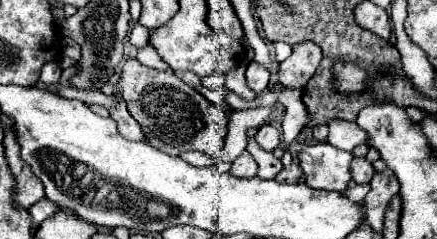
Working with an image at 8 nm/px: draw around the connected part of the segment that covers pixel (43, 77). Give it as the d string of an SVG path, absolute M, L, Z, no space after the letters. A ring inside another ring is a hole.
M50 60L50 62L46 62L44 66L42 66L42 74L40 74L40 82L44 84L44 86L50 86L50 84L54 84L54 82L58 82L58 78L60 78L60 64L56 62L56 60Z

